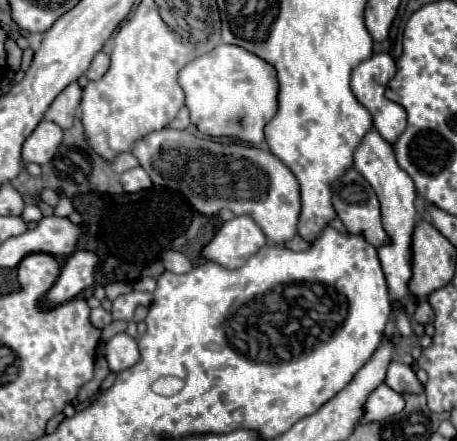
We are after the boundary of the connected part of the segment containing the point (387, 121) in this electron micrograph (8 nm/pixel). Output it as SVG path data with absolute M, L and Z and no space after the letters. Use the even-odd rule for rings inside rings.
M378 53L378 55L372 55L368 61L362 61L354 71L352 71L352 81L350 81L350 87L352 87L352 93L356 95L356 99L372 113L372 119L374 119L374 127L378 129L378 133L388 141L388 143L394 143L398 139L398 135L404 131L406 127L406 111L404 107L400 107L398 103L390 101L384 97L384 89L386 89L386 83L396 75L396 65L394 65L394 59L388 55L388 53Z

